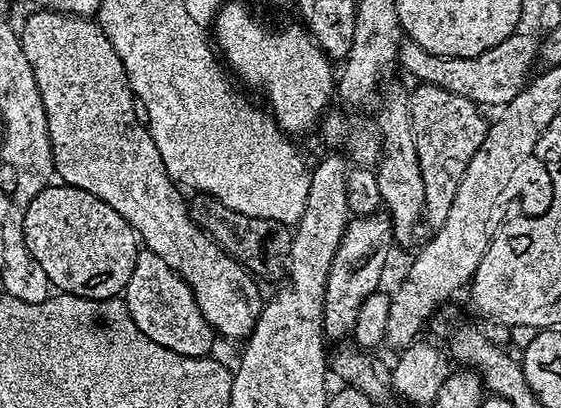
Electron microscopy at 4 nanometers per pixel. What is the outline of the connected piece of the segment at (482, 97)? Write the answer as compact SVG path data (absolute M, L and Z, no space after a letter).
M515 31L508 39L496 43L496 47L488 47L479 57L449 57L436 55L412 38L403 36L398 43L397 64L415 82L440 87L444 91L452 91L452 95L460 95L473 101L479 107L495 105L501 107L516 99L516 95L528 84L534 65L540 57L540 41L536 36L529 37L523 31Z

